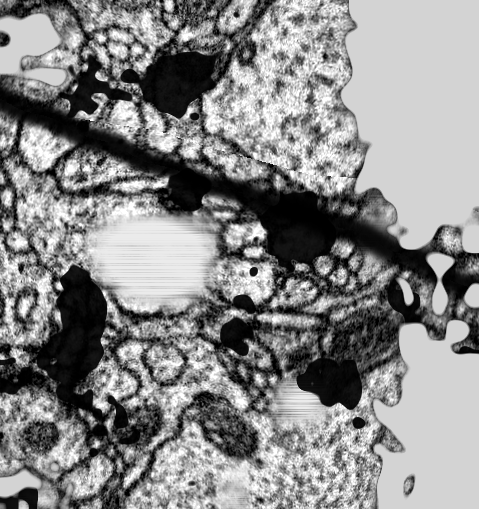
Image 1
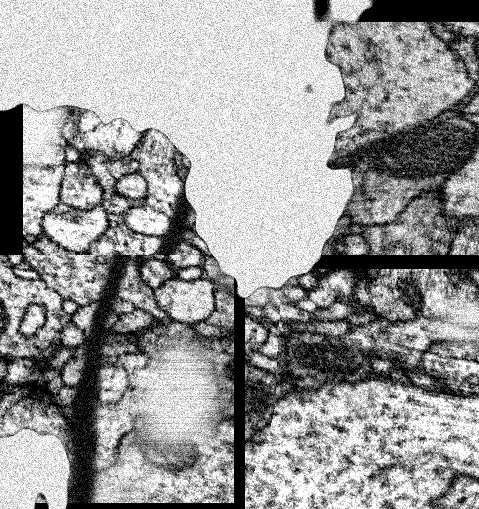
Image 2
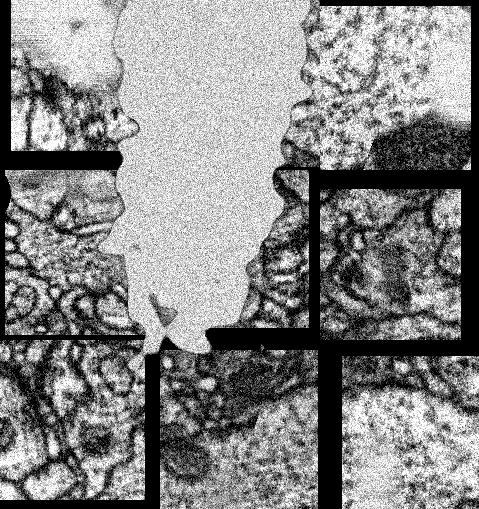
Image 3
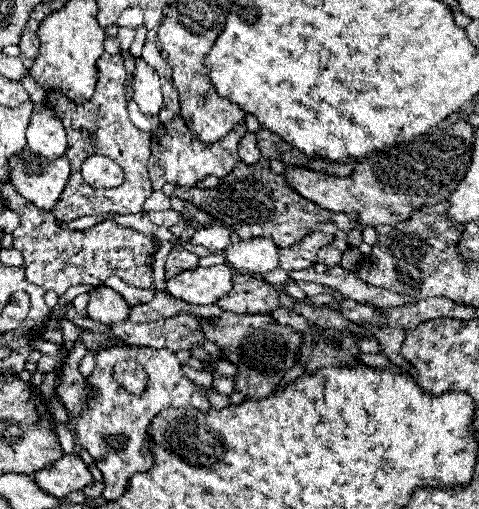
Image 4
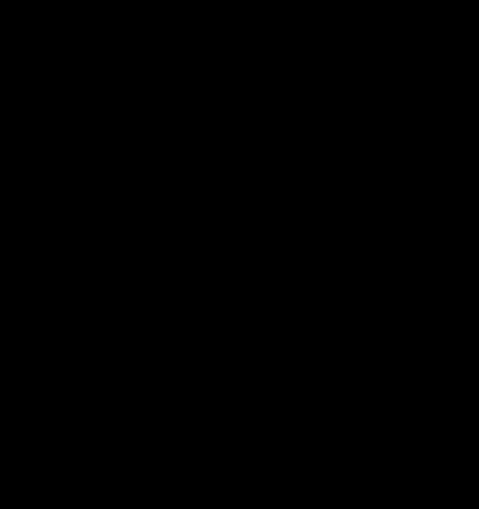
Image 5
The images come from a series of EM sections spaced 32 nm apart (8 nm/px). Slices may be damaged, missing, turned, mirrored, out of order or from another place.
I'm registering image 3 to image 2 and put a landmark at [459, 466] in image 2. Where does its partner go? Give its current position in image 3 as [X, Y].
[468, 492]

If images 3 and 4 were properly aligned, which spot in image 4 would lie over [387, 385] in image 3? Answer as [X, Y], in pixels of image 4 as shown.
[359, 366]

